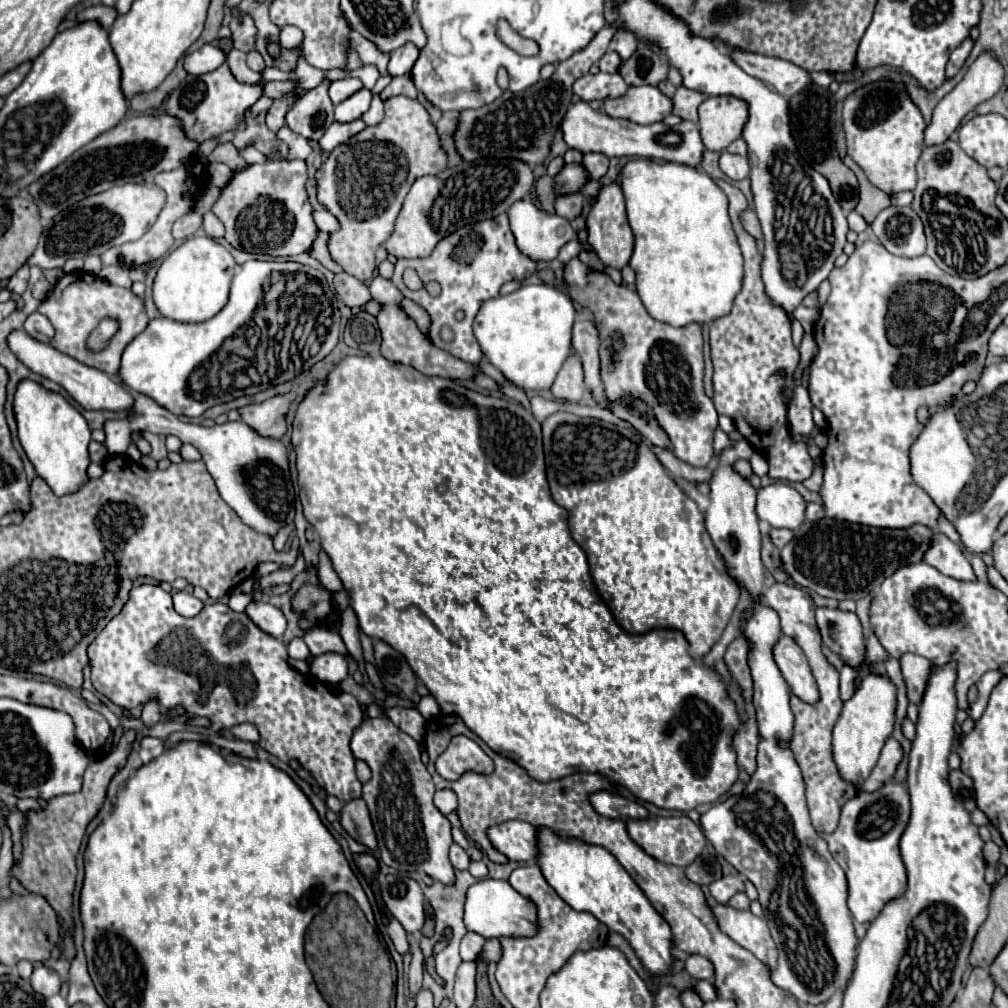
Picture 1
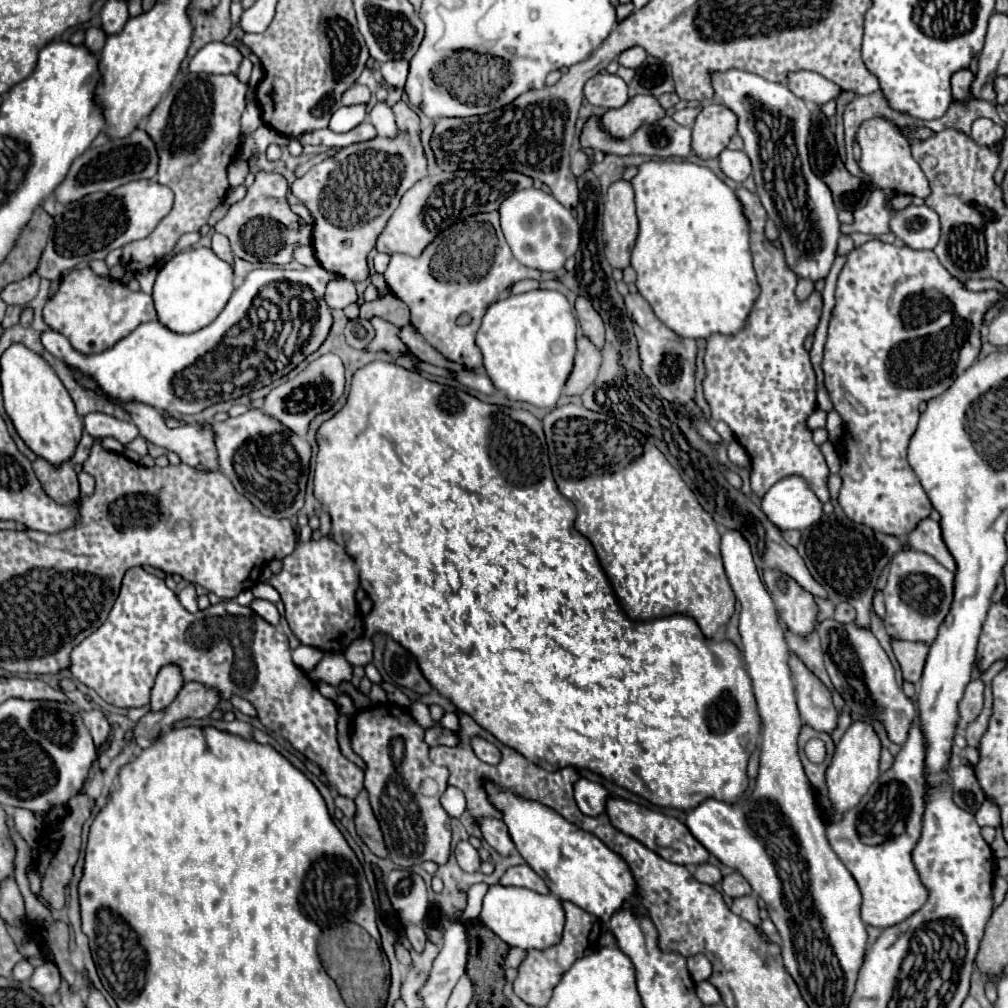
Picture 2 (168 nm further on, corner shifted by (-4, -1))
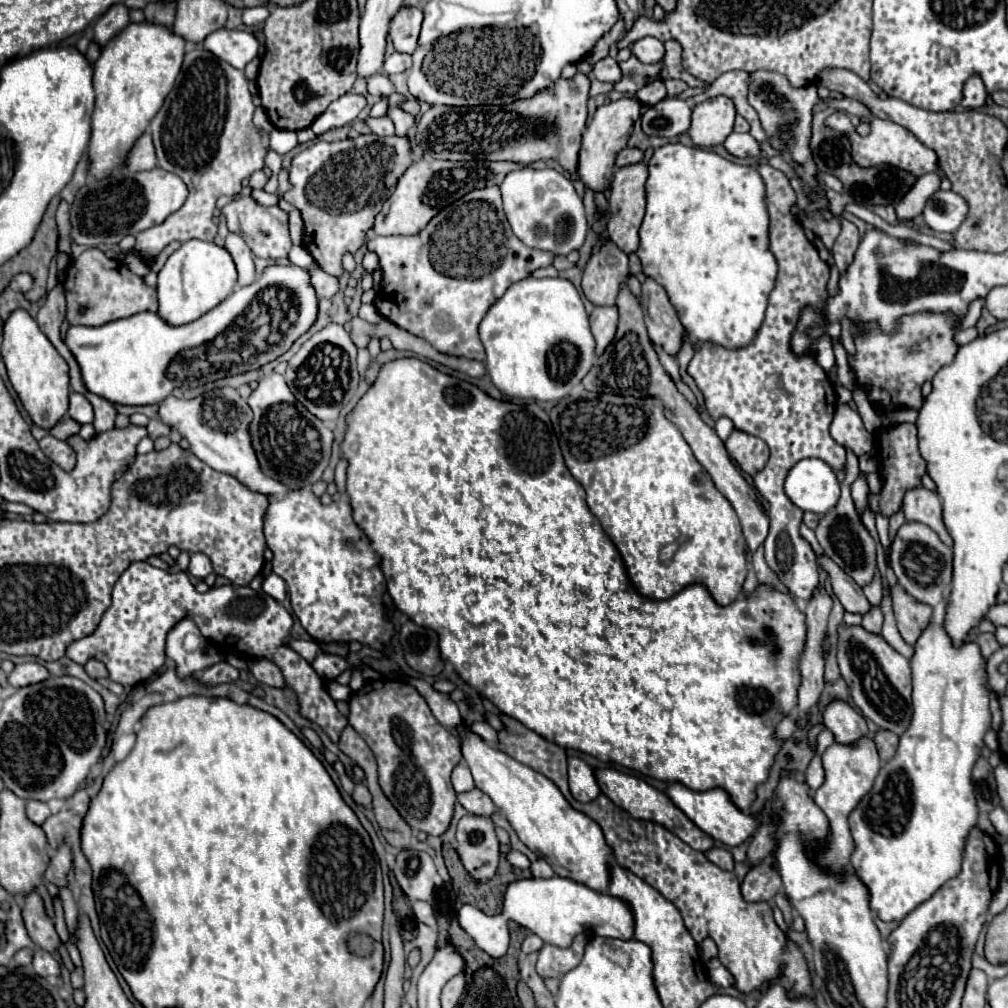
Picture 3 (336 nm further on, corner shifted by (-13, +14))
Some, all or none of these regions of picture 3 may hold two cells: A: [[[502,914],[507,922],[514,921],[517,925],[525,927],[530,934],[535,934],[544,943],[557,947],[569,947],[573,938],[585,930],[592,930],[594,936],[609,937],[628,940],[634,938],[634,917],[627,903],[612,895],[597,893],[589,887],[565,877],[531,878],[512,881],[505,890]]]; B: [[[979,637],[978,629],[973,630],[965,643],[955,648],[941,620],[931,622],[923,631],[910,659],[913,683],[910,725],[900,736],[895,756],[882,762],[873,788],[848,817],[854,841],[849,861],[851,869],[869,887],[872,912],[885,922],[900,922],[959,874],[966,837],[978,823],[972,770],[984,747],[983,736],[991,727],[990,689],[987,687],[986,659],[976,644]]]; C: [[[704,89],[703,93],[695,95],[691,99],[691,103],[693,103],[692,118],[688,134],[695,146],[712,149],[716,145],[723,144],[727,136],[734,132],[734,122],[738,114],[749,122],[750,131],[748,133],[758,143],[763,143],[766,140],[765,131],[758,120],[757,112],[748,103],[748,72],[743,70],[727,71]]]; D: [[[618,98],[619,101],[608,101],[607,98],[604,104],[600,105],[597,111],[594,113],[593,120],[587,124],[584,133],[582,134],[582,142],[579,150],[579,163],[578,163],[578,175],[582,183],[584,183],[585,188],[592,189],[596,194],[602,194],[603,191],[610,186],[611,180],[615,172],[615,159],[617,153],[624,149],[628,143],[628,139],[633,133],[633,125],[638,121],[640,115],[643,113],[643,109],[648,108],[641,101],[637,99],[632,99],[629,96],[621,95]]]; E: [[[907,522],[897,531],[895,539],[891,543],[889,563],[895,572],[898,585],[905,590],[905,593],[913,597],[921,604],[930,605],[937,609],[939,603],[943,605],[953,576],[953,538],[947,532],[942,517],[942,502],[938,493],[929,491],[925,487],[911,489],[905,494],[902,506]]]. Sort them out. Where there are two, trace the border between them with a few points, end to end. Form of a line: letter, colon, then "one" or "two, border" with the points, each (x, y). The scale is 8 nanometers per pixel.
A: one
B: one
C: two, border (693, 104), (718, 94), (724, 94), (732, 100), (738, 113)
D: one
E: two, border (907, 522), (915, 521), (926, 524), (951, 548)

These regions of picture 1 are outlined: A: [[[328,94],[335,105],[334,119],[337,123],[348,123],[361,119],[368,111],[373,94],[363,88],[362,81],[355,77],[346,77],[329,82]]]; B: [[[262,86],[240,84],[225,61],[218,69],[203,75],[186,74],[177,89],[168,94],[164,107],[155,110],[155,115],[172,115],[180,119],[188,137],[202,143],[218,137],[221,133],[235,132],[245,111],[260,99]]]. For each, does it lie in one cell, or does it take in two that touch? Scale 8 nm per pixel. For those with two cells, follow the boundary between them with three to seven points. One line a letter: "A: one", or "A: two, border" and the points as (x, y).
A: two, border (363, 88), (359, 88), (335, 106)
B: one

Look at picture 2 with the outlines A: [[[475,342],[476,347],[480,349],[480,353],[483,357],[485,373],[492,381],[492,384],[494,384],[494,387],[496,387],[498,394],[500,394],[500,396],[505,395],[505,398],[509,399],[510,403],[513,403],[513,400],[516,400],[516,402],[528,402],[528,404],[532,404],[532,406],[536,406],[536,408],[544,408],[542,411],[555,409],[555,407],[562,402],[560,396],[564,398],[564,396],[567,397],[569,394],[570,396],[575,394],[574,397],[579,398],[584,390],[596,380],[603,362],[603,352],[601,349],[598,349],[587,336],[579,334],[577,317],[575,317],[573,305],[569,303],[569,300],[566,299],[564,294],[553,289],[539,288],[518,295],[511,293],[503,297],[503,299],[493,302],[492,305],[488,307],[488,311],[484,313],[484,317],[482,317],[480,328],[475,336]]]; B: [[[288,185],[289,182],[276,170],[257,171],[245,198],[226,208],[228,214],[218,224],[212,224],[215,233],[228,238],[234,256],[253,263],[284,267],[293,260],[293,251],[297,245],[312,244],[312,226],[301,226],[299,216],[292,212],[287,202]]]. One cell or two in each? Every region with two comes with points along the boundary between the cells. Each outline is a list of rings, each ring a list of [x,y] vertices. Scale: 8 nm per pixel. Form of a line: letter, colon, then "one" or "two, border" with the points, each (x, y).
A: two, border (578, 333), (572, 368), (564, 384), (564, 395)
B: one

